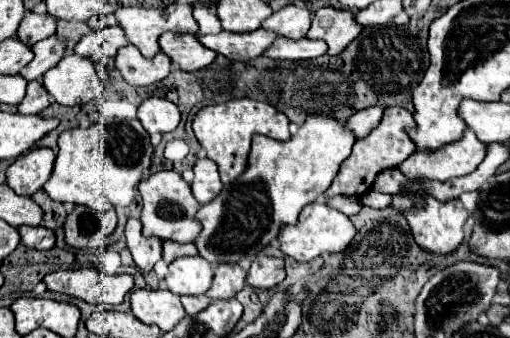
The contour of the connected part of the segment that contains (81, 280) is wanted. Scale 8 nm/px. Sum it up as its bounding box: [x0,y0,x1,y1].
[43,267,135,305]

